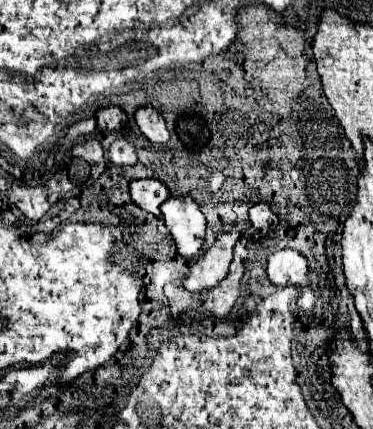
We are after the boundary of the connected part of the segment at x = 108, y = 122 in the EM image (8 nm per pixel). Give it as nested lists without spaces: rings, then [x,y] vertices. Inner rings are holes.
[[[107,106],[97,112],[99,130],[121,130],[127,124],[127,114],[119,106]]]

